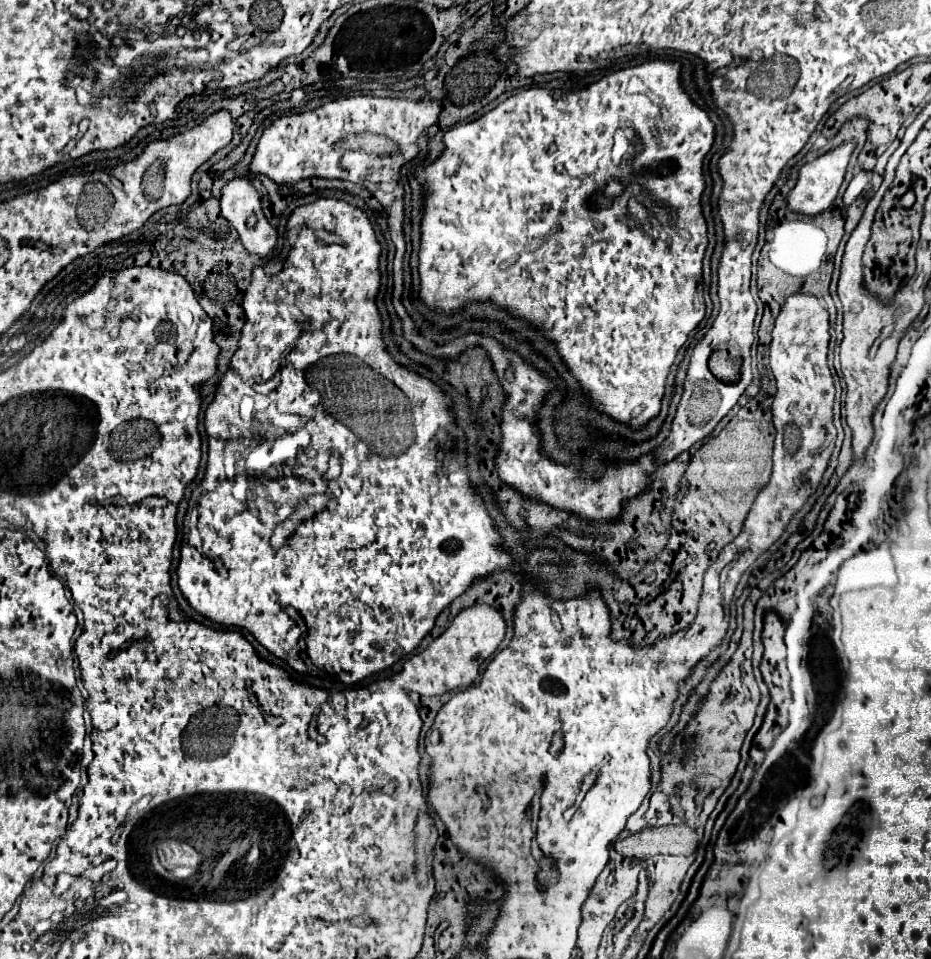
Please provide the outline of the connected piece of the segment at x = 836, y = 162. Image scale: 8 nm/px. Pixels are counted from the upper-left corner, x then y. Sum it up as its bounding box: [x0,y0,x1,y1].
[786,140,856,216]

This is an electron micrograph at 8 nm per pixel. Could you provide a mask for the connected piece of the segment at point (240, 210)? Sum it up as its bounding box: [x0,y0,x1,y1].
[220,176,276,256]

